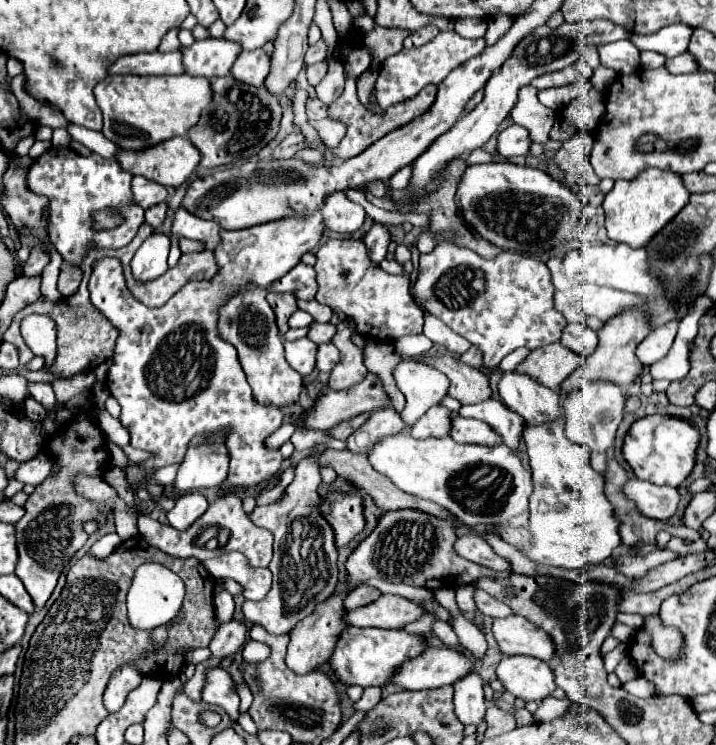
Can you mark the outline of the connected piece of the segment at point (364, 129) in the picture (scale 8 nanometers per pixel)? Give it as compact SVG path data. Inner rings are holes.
M346 79L342 95L334 101L332 105L328 106L328 117L348 124L348 131L346 131L346 135L338 147L330 147L330 153L332 153L336 159L342 159L342 161L360 155L364 149L368 149L374 141L382 139L386 133L390 133L390 131L394 131L394 129L400 129L400 127L404 127L406 123L410 123L410 121L414 121L416 117L420 117L422 113L426 113L426 111L432 107L432 103L434 103L436 93L436 85L426 85L416 97L412 97L412 99L408 99L408 101L402 101L402 103L398 103L398 105L392 105L392 107L388 107L384 113L374 115L374 113L368 113L368 109L358 101L356 79Z

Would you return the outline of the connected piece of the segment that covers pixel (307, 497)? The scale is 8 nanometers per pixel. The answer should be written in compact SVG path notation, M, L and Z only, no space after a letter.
M316 443L312 447L312 453L308 457L304 457L296 465L296 477L286 487L282 501L272 503L272 505L264 505L264 507L256 507L252 511L252 515L250 515L254 525L258 525L262 529L268 529L274 535L274 557L270 561L270 571L274 575L274 583L272 583L272 591L268 591L268 595L262 601L256 601L256 603L246 601L242 605L242 611L244 611L246 621L260 623L268 633L290 633L290 629L298 621L308 617L318 603L322 603L324 599L328 599L332 595L332 591L334 591L334 587L338 583L338 565L336 565L338 551L336 551L336 545L334 545L334 533L332 533L330 525L326 525L326 521L322 519L322 515L316 509L316 505L320 501L320 495L316 491L318 485L320 485L320 463L318 463L320 459L318 457L324 451L326 451L326 445Z

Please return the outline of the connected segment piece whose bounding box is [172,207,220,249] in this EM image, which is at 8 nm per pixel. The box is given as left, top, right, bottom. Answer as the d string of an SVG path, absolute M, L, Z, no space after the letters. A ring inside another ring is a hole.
M178 207L172 221L172 235L176 237L188 237L198 239L206 243L208 249L214 249L214 243L218 243L218 231L220 225L216 221L206 221L200 217L194 217L184 207Z

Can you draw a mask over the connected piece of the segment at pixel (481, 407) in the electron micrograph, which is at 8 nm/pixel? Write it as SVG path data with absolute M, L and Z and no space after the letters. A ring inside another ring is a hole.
M488 399L482 403L464 405L458 413L462 417L476 417L476 419L488 423L502 437L502 443L506 447L510 447L512 451L518 449L520 435L526 427L526 421L518 413L514 413L506 405L502 405L502 401Z

